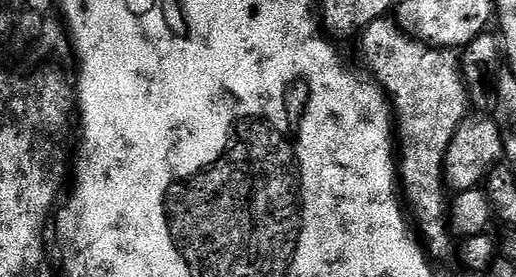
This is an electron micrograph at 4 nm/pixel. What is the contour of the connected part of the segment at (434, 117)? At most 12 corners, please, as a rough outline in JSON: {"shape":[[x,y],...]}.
{"shape":[[390,17],[360,33],[396,124],[396,166],[427,256],[456,239],[444,174],[468,115],[453,50]]}

